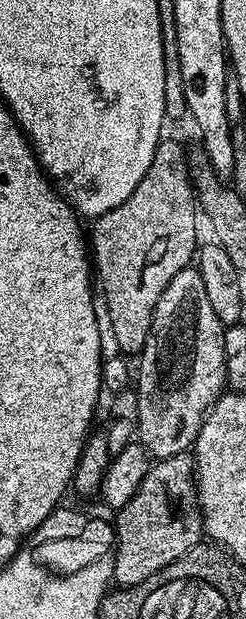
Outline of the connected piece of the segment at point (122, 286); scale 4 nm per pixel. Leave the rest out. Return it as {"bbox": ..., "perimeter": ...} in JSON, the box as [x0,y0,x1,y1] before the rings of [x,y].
{"bbox":[90,136,198,354],"perimeter":[[[165,136],[154,151],[154,159],[150,159],[150,171],[142,175],[142,183],[134,187],[130,199],[126,199],[126,203],[118,203],[114,211],[106,211],[106,215],[91,222],[90,261],[94,266],[99,292],[100,289],[104,292],[104,301],[108,304],[108,321],[112,324],[113,335],[116,336],[115,348],[121,354],[143,353],[144,344],[150,335],[152,316],[158,307],[162,291],[166,291],[166,287],[170,287],[170,279],[174,279],[178,271],[189,268],[197,256],[198,198],[194,192],[192,175],[188,171],[188,159],[189,154],[184,153],[183,147],[174,138]]]}

